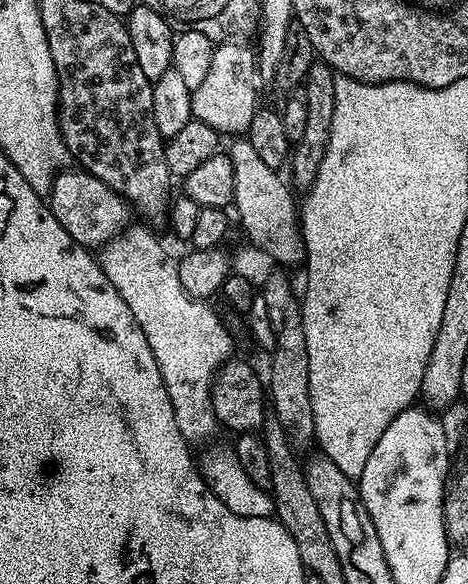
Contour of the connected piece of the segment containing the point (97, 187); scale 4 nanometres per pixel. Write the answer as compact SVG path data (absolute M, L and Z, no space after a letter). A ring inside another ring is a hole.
M67 171L56 172L51 181L50 210L57 218L57 222L61 222L61 226L65 226L65 230L76 244L82 244L88 250L102 249L110 240L115 239L124 228L128 227L128 201L114 192L108 184L91 175L90 172Z

